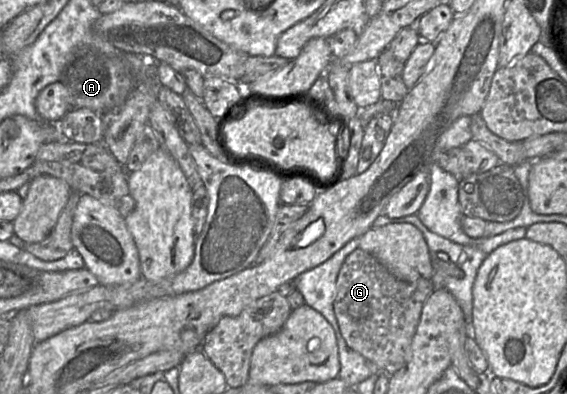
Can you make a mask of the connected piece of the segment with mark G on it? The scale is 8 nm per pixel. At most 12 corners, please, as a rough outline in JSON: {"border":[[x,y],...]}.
{"border":[[356,248],[334,313],[347,345],[391,375],[410,358],[430,279],[397,279]]}

